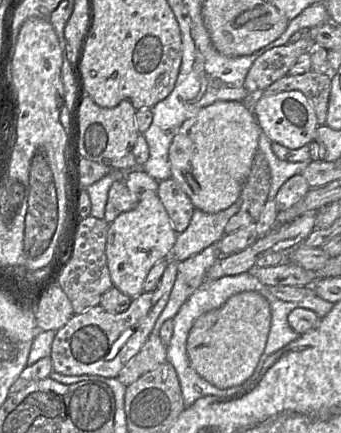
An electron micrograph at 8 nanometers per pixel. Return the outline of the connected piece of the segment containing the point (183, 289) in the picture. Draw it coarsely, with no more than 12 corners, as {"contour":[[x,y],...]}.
{"contour":[[217,244],[178,263],[168,303],[153,334],[173,319],[222,256]]}

